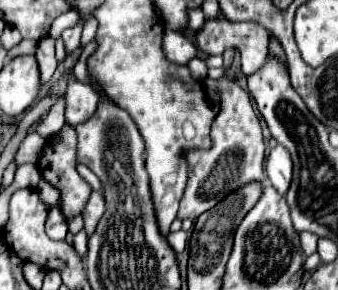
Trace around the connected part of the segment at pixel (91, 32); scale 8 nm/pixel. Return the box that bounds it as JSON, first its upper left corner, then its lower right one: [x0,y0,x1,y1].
[81,16,98,47]

